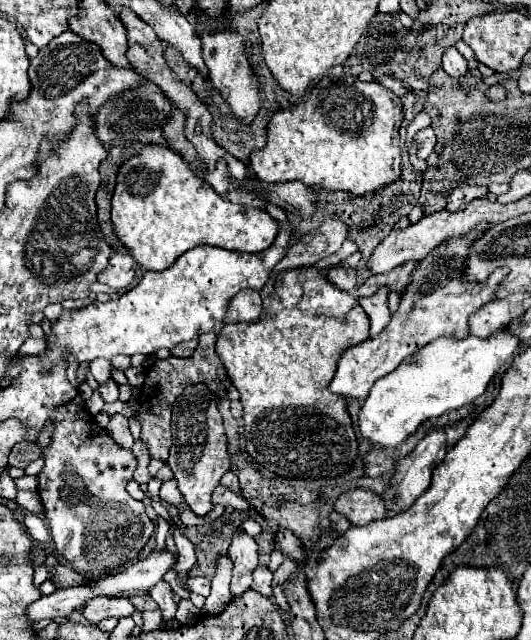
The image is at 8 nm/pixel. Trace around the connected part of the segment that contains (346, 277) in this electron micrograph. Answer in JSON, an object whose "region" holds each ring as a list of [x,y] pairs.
{"region":[[[333,267],[327,271],[327,279],[341,291],[353,291],[355,289],[355,269]]]}

